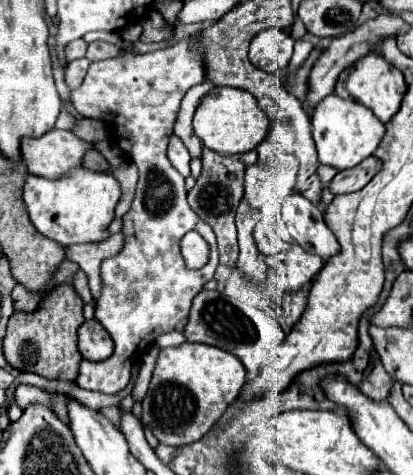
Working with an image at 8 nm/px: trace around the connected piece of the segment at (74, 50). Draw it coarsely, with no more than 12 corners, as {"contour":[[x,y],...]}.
{"contour":[[69,42],[65,46],[67,62],[83,58],[87,42]]}

